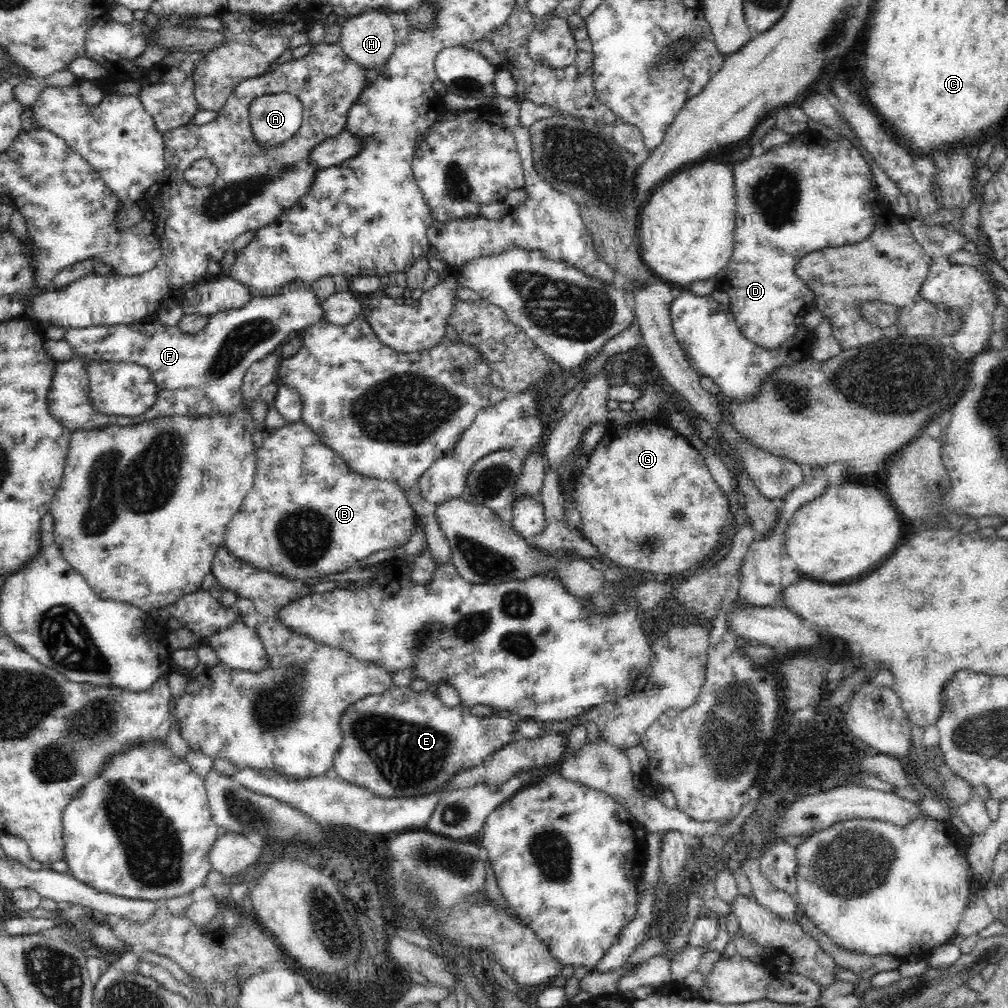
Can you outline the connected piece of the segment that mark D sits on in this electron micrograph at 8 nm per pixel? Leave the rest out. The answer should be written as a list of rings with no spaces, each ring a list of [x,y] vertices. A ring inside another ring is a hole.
[[[807,130],[804,133],[792,136],[789,144],[780,145],[778,148],[772,148],[768,152],[764,152],[760,156],[752,155],[738,164],[733,164],[733,177],[735,178],[735,231],[734,231],[734,246],[728,266],[724,268],[716,277],[717,287],[720,290],[725,290],[729,296],[729,305],[735,316],[736,324],[740,332],[750,342],[758,346],[774,350],[780,347],[796,332],[796,326],[803,322],[804,316],[814,308],[814,293],[811,288],[800,281],[796,276],[796,264],[808,253],[820,250],[826,247],[841,247],[851,244],[860,243],[861,240],[868,238],[868,235],[875,229],[878,219],[883,219],[884,215],[889,215],[890,209],[887,209],[885,202],[881,199],[880,191],[875,185],[874,176],[867,160],[863,159],[863,152],[854,147],[852,142],[844,137],[839,137],[836,141],[830,141],[817,131]]]

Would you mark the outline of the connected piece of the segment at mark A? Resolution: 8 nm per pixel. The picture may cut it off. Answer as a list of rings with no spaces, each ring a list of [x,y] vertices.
[[[288,93],[265,94],[252,100],[248,118],[258,147],[270,151],[294,136],[302,120],[302,103]]]

